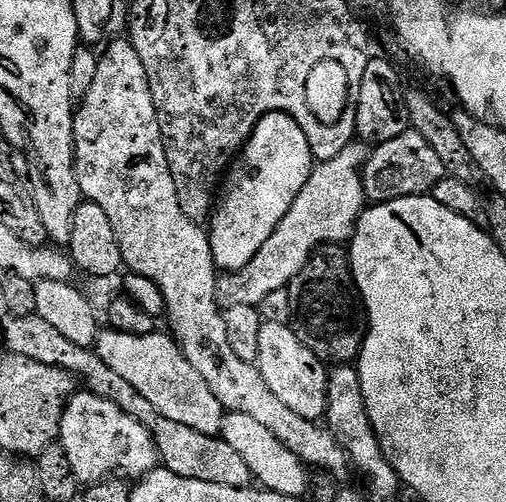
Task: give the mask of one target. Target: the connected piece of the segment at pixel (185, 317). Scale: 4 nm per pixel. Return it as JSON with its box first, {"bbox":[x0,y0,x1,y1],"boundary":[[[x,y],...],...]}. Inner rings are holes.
{"bbox":[74,38,351,476],"boundary":[[[114,38],[107,46],[106,53],[103,51],[99,55],[96,79],[86,97],[77,105],[74,114],[74,173],[83,197],[108,214],[108,222],[112,222],[112,230],[120,246],[123,265],[130,272],[152,278],[152,282],[160,286],[160,294],[164,294],[166,303],[165,319],[171,320],[169,335],[178,343],[184,358],[196,366],[200,378],[208,382],[212,394],[216,394],[223,409],[226,412],[249,414],[255,422],[260,422],[270,433],[276,434],[276,438],[280,438],[280,442],[284,442],[284,446],[288,446],[288,450],[292,450],[292,454],[296,454],[296,458],[300,458],[311,469],[319,468],[330,476],[342,476],[346,471],[350,472],[351,460],[330,429],[308,418],[300,418],[300,414],[284,406],[284,402],[280,402],[280,398],[268,390],[268,382],[264,382],[258,365],[244,362],[244,358],[232,350],[228,342],[226,317],[218,299],[220,272],[214,267],[210,237],[203,225],[192,222],[192,218],[187,218],[184,210],[180,210],[176,182],[172,182],[172,170],[168,166],[160,134],[152,86],[148,86],[144,62],[140,62],[140,54],[136,54],[129,39]]]}

